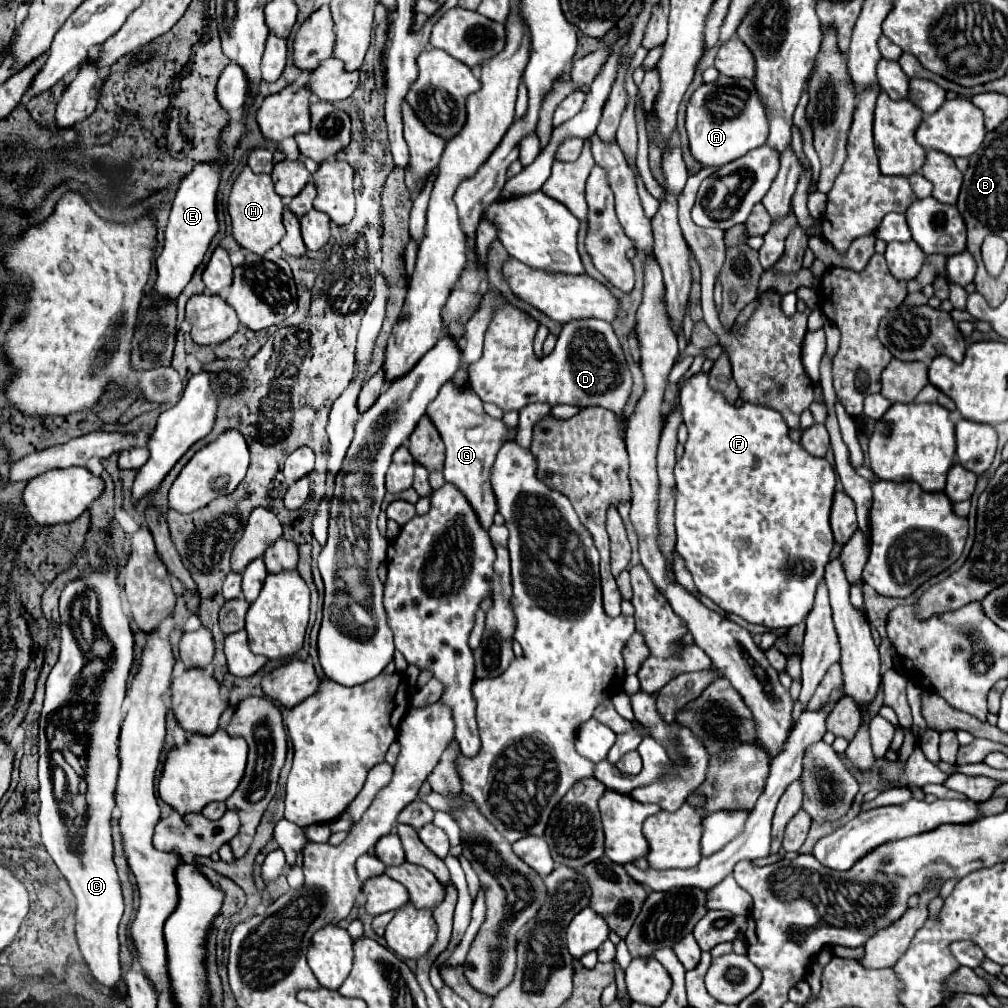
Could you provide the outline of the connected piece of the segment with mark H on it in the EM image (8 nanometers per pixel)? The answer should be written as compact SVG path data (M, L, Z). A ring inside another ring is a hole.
M248 167L240 171L236 177L230 197L228 197L228 213L232 219L232 235L234 241L248 249L250 253L264 255L268 249L280 243L282 239L282 197L276 195L274 183L270 175L256 175Z

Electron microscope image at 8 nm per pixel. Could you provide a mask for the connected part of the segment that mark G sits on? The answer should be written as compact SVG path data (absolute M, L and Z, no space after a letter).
M452 381L442 385L436 399L428 405L426 415L438 429L444 445L446 445L446 463L444 463L444 479L452 485L456 485L464 497L468 499L470 507L476 513L476 519L482 529L490 529L492 517L496 513L494 505L494 491L490 489L490 465L498 453L498 449L516 439L516 427L510 429L504 425L504 421L496 421L492 417L486 417L482 409L480 397L472 393L458 393L454 389Z

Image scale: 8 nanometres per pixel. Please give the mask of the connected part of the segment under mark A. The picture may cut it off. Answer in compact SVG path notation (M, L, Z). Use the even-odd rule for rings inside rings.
M720 75L714 83L700 85L686 105L686 133L690 153L702 167L722 167L744 157L744 153L762 147L766 143L766 109L762 109L762 101L758 101L758 93L754 93L754 83L750 79L732 79Z

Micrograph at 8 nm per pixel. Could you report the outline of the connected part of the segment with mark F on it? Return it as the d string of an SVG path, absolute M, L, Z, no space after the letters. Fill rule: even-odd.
M698 373L692 379L686 381L686 385L680 391L680 405L682 405L682 419L688 427L688 441L684 445L684 455L678 459L674 467L674 477L676 477L676 535L678 535L678 545L676 551L684 559L686 569L690 571L696 589L712 599L718 607L722 607L728 613L740 615L752 625L764 625L768 629L788 629L798 625L808 611L812 609L814 603L814 593L824 577L824 567L828 563L830 551L834 547L834 537L830 529L830 509L832 509L832 499L836 491L836 475L832 465L826 459L812 457L806 449L802 449L800 443L794 443L788 437L788 425L784 423L782 415L766 405L758 403L738 403L738 407L730 401L720 391L714 391L708 385L708 375Z

